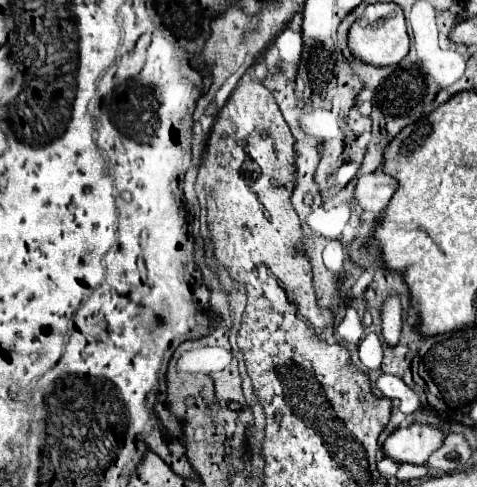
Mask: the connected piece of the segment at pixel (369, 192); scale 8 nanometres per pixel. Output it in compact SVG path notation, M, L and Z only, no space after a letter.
M382 170L364 174L358 178L356 202L364 212L380 214L388 206L396 188L398 188L398 182L392 176L384 174Z

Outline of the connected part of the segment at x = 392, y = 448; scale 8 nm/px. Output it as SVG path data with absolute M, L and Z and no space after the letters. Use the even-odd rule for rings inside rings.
M410 424L404 428L398 428L394 434L390 434L384 442L384 454L392 460L398 460L402 464L424 464L432 452L436 452L446 434L430 424Z

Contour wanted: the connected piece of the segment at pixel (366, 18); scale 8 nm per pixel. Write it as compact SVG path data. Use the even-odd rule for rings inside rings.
M376 2L368 4L348 34L348 46L354 58L376 64L376 66L392 66L398 64L408 54L408 32L404 22L404 12L396 2Z

